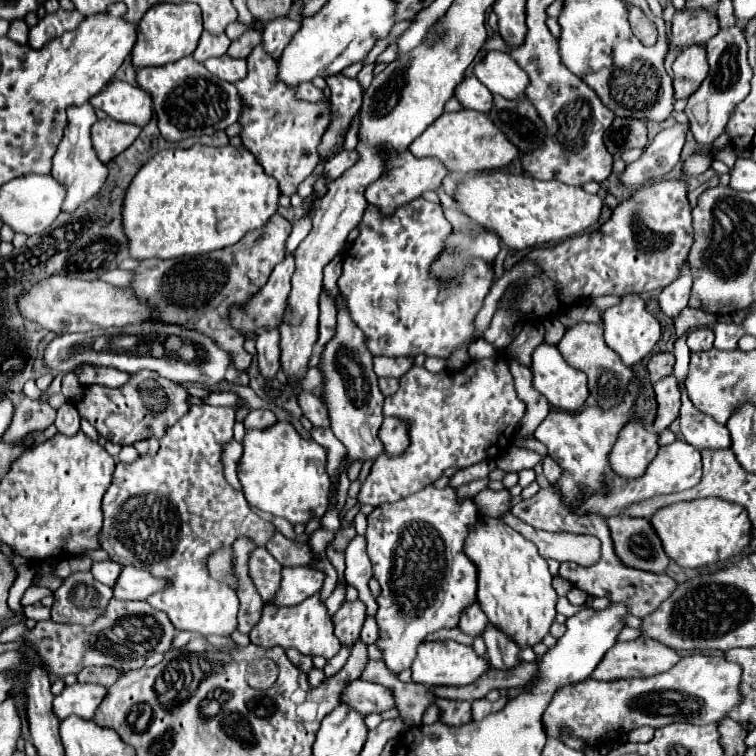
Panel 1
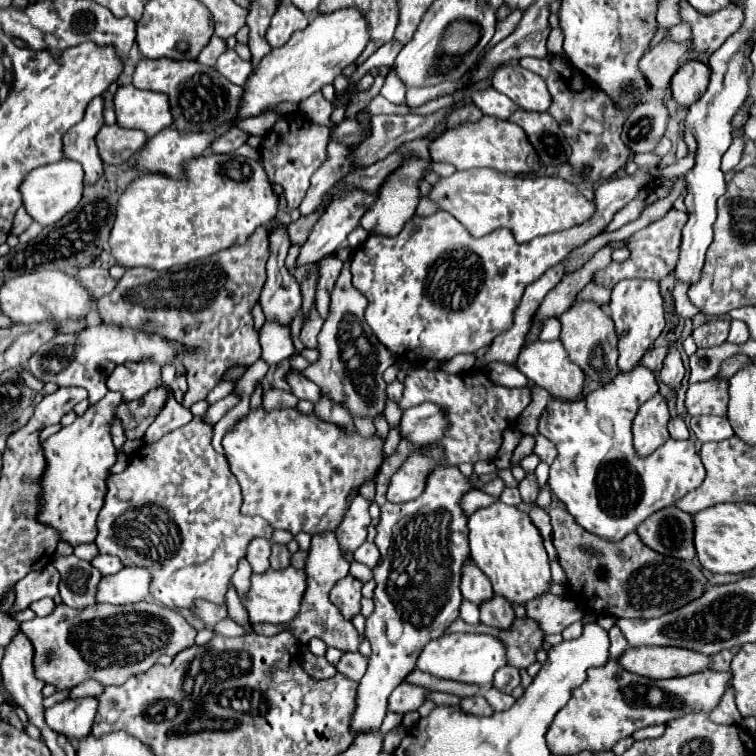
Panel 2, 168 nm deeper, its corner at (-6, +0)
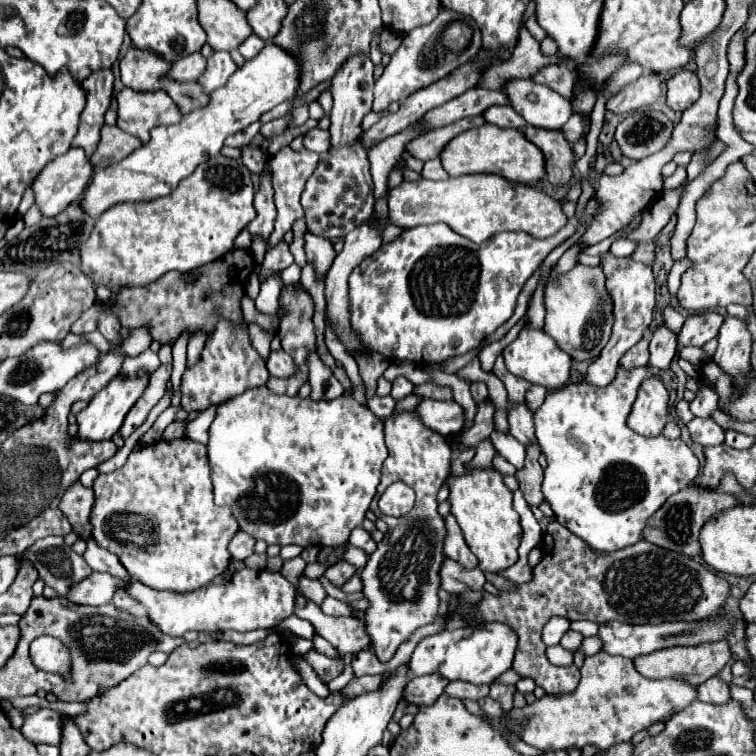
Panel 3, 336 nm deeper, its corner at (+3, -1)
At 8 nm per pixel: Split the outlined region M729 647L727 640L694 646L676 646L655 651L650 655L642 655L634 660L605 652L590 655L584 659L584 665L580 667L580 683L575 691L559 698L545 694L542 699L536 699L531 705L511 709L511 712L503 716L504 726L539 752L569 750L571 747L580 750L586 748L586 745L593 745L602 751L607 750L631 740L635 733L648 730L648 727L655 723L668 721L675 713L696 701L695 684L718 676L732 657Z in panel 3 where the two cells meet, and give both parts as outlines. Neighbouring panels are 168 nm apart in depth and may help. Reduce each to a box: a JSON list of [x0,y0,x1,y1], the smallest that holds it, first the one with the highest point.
[[634,640,732,683],[503,652,697,752]]

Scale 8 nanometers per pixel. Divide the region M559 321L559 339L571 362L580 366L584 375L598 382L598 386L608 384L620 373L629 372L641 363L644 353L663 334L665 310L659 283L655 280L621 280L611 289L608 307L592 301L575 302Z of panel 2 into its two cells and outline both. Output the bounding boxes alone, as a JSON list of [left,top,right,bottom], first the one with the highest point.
[[608,279,665,373],[559,301,621,386]]

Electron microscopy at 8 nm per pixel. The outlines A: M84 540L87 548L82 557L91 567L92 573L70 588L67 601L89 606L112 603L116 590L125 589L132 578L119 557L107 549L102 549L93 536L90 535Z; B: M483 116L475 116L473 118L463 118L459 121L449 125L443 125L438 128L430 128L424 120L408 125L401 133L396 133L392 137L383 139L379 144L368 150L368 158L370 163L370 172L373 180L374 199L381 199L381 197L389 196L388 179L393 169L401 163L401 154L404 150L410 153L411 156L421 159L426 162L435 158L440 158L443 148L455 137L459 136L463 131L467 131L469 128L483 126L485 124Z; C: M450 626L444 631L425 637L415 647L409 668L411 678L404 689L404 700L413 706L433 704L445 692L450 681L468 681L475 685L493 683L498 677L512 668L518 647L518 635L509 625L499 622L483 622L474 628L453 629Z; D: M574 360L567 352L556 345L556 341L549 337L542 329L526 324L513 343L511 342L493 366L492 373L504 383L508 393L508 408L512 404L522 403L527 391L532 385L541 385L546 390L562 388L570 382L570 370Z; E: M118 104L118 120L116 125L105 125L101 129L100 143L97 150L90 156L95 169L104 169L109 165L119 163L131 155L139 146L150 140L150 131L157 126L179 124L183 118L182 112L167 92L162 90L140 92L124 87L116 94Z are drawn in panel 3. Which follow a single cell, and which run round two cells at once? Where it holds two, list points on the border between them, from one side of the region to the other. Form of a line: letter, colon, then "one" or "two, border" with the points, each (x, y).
A: two, border (92, 572), (102, 571), (113, 576), (128, 576)
B: two, border (430, 128), (427, 132), (413, 138), (405, 146), (406, 149)
C: two, border (411, 676), (437, 673), (448, 681)
D: two, border (501, 355), (504, 365), (511, 372), (532, 384)
E: two, border (115, 125), (133, 134), (142, 143)

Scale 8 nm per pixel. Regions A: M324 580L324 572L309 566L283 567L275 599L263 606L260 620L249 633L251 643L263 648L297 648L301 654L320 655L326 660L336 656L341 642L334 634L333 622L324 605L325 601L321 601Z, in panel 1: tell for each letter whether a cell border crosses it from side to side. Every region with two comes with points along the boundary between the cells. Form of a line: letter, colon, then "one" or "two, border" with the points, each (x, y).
A: two, border (320, 591), (315, 591), (300, 603), (294, 605), (274, 606), (268, 604)

